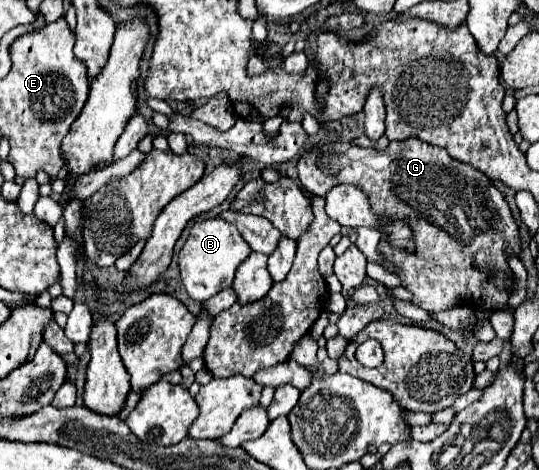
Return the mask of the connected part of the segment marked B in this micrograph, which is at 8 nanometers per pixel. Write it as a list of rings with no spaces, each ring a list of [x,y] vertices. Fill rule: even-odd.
[[[220,217],[214,219],[204,219],[204,221],[196,221],[188,241],[184,243],[180,255],[178,255],[178,263],[180,263],[180,277],[182,277],[182,285],[186,287],[188,295],[198,301],[204,303],[206,299],[210,299],[212,295],[216,295],[222,289],[228,289],[232,285],[234,279],[234,271],[236,267],[252,253],[250,245],[242,239],[240,231],[222,221]]]

